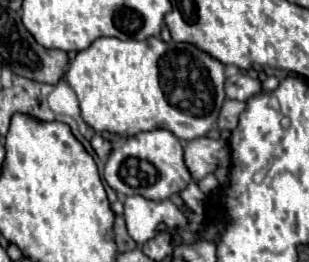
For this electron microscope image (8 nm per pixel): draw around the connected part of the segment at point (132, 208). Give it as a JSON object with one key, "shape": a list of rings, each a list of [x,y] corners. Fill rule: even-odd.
{"shape":[[[128,196],[124,200],[124,218],[128,226],[128,234],[138,242],[144,244],[146,240],[154,238],[156,226],[166,222],[170,228],[186,228],[186,218],[178,206],[170,200],[148,200],[144,196]]]}

